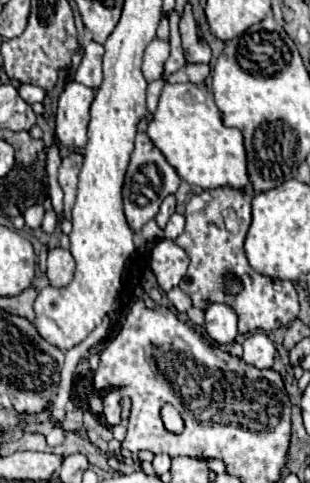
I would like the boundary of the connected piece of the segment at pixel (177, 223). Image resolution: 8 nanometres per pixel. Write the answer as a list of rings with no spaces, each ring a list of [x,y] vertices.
[[[172,214],[170,220],[168,220],[168,224],[166,224],[166,228],[164,228],[166,238],[174,240],[176,236],[182,234],[182,230],[184,230],[184,216],[182,214]]]

